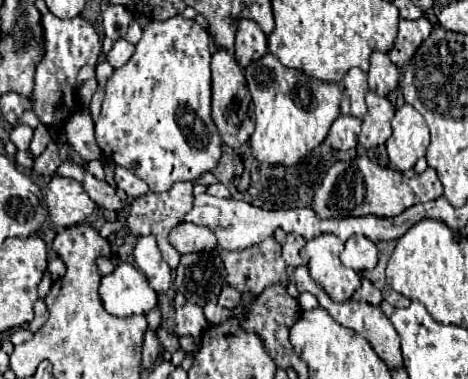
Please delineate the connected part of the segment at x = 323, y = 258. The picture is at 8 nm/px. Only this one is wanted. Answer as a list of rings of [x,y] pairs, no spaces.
[[[320,235],[310,239],[301,249],[300,255],[308,261],[312,279],[330,295],[332,301],[344,303],[360,287],[360,275],[346,269],[338,255],[344,243],[336,235]]]

